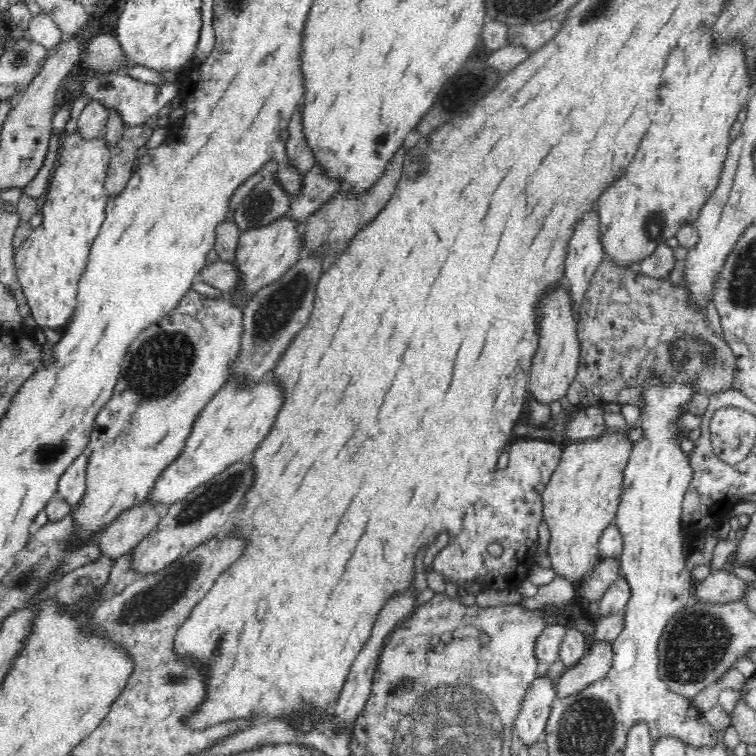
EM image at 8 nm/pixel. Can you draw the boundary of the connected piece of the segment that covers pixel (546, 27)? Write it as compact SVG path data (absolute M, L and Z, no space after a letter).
M564 15L546 19L538 23L512 25L509 28L508 44L520 45L534 51L559 32L564 22Z

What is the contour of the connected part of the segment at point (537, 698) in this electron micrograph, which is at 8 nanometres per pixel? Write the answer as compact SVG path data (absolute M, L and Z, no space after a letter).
M544 672L530 683L522 701L521 711L515 720L515 734L520 745L532 747L545 734L550 708L556 702L556 679L547 678Z

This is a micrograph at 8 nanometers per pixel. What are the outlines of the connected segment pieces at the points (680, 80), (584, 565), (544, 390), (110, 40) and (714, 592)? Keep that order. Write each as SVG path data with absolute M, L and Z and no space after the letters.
M703 27L701 32L695 35L694 39L690 40L690 44L684 44L684 46L680 44L678 48L674 48L670 52L672 60L668 61L670 68L666 68L666 80L670 80L670 84L666 84L666 92L661 92L662 100L659 102L660 108L656 110L656 116L662 116L662 118L656 120L658 124L650 126L650 130L642 138L642 144L640 144L638 152L636 152L630 168L626 168L626 176L622 176L622 180L618 180L618 184L614 184L614 188L610 188L610 192L606 192L606 196L600 196L600 200L597 202L599 242L602 243L606 257L611 258L611 262L618 263L618 266L622 268L635 269L638 263L654 254L658 246L665 244L668 238L676 236L682 227L692 224L699 217L704 203L718 186L719 178L732 142L730 139L730 128L736 122L736 118L740 114L740 110L744 108L744 104L748 102L748 93L752 92L752 90L750 90L749 86L750 81L748 81L748 76L750 75L747 73L747 60L743 58L742 47L738 43L733 43L732 45L723 47L721 50L713 50L711 48L711 38L712 27Z
M608 429L604 435L590 437L568 445L562 453L550 481L543 490L543 518L550 530L547 565L550 565L556 575L570 582L580 583L581 578L590 572L601 561L599 542L603 530L612 522L619 508L623 494L623 475L633 444L623 432L613 432Z
M565 281L560 282L560 286L554 288L550 296L540 302L538 319L540 339L538 350L532 359L528 386L530 392L534 394L535 402L554 402L566 396L570 384L577 375L579 362L578 320L574 319L574 310L571 310Z
M98 32L93 37L83 36L86 37L86 48L80 63L86 65L86 68L107 71L112 69L114 72L120 72L129 64L115 36L102 32Z
M725 568L711 571L702 581L695 582L695 600L712 603L729 603L741 600L749 584Z

